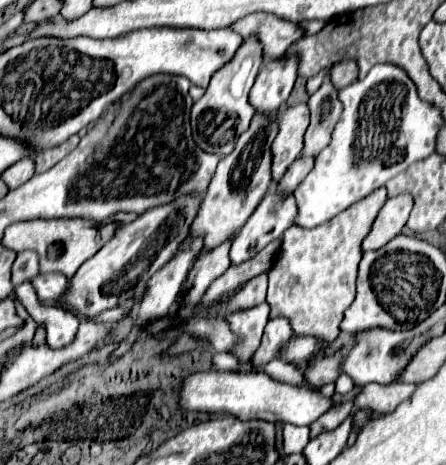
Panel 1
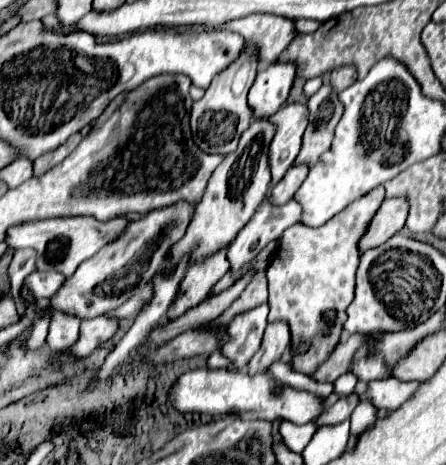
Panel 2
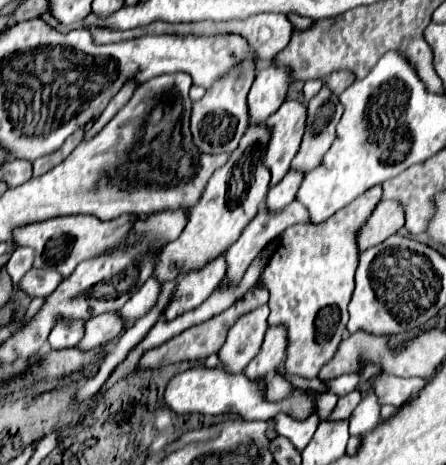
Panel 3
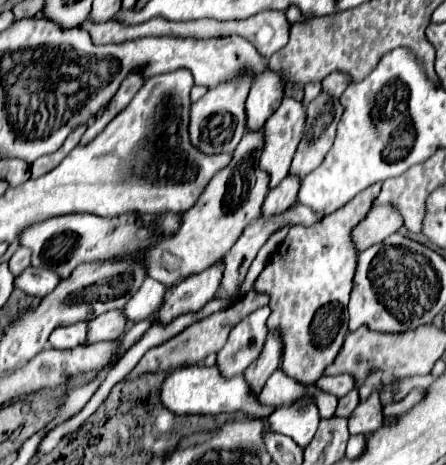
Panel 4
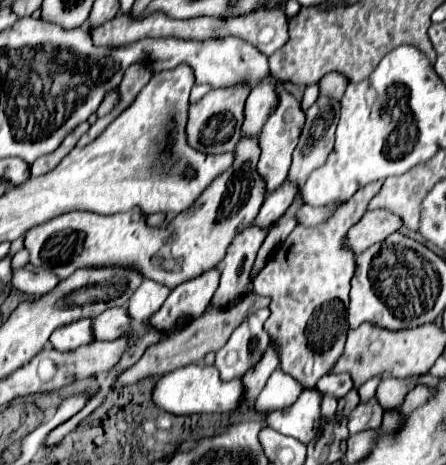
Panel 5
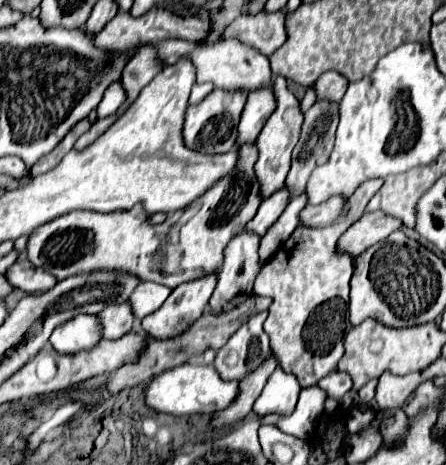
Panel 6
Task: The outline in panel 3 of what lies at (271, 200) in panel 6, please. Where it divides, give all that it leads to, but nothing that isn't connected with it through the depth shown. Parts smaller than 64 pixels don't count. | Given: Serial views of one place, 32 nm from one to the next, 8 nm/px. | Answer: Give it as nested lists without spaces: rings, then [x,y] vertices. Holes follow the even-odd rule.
[[[290,170],[276,186],[270,188],[268,196],[266,196],[266,206],[270,210],[280,210],[284,208],[286,204],[290,204],[300,188],[304,180],[304,172],[296,172],[296,170]]]

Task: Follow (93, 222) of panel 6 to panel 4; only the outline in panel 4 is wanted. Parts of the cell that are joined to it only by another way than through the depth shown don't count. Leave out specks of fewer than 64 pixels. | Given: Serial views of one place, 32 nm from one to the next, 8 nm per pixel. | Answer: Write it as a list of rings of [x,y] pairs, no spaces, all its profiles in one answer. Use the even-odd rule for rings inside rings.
[[[246,132],[232,152],[228,168],[222,168],[212,176],[208,188],[200,200],[184,212],[182,228],[176,236],[156,236],[152,230],[142,228],[138,214],[128,212],[116,218],[100,218],[94,214],[66,214],[44,220],[42,224],[32,224],[20,232],[20,246],[32,250],[32,266],[44,266],[54,270],[60,278],[68,278],[72,270],[90,260],[108,260],[118,256],[142,254],[148,266],[148,276],[162,282],[164,286],[174,286],[182,278],[202,272],[208,266],[222,260],[232,246],[232,240],[260,216],[264,196],[268,194],[268,174],[260,168],[260,152],[264,150],[262,132]]]

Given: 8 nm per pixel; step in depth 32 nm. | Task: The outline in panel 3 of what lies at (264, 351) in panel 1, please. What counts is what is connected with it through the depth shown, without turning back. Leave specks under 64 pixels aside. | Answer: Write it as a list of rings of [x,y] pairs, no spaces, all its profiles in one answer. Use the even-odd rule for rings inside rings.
[[[268,326],[268,332],[264,336],[264,344],[260,352],[254,356],[254,360],[246,368],[246,376],[250,378],[264,378],[270,376],[276,368],[276,364],[284,362],[286,358],[286,346],[288,346],[288,332],[280,326]]]

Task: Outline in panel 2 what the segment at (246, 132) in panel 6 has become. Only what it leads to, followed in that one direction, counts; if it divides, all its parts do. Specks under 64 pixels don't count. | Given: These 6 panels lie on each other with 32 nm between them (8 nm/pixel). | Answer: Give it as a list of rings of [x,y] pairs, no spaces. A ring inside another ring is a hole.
[[[272,62],[262,68],[250,88],[248,104],[254,110],[254,118],[270,118],[286,102],[292,82],[296,78],[296,66],[292,62]]]

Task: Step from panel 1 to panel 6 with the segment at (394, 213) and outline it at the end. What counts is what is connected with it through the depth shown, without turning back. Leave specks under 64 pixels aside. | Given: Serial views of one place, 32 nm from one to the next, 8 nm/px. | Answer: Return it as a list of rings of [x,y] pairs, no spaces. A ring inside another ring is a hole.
[[[378,210],[376,212],[366,212],[356,224],[352,224],[344,232],[344,236],[340,238],[338,248],[350,252],[356,258],[366,248],[384,240],[388,234],[392,234],[400,226],[402,226],[402,222],[396,220],[394,216],[386,214],[386,212],[378,212]]]

